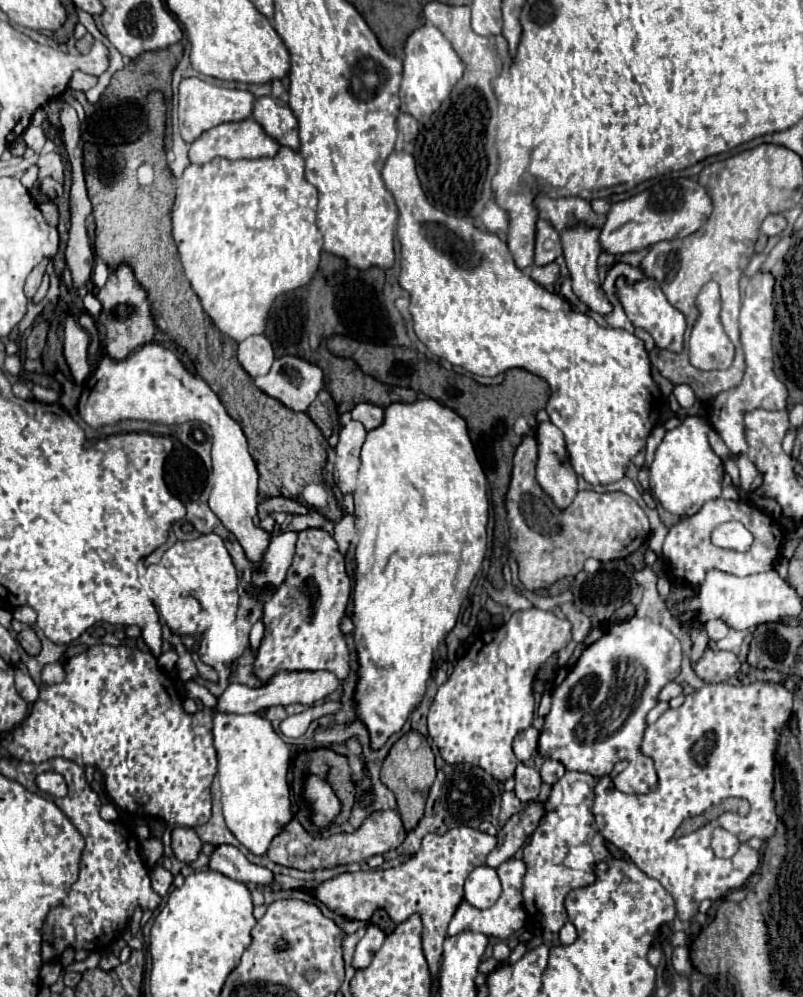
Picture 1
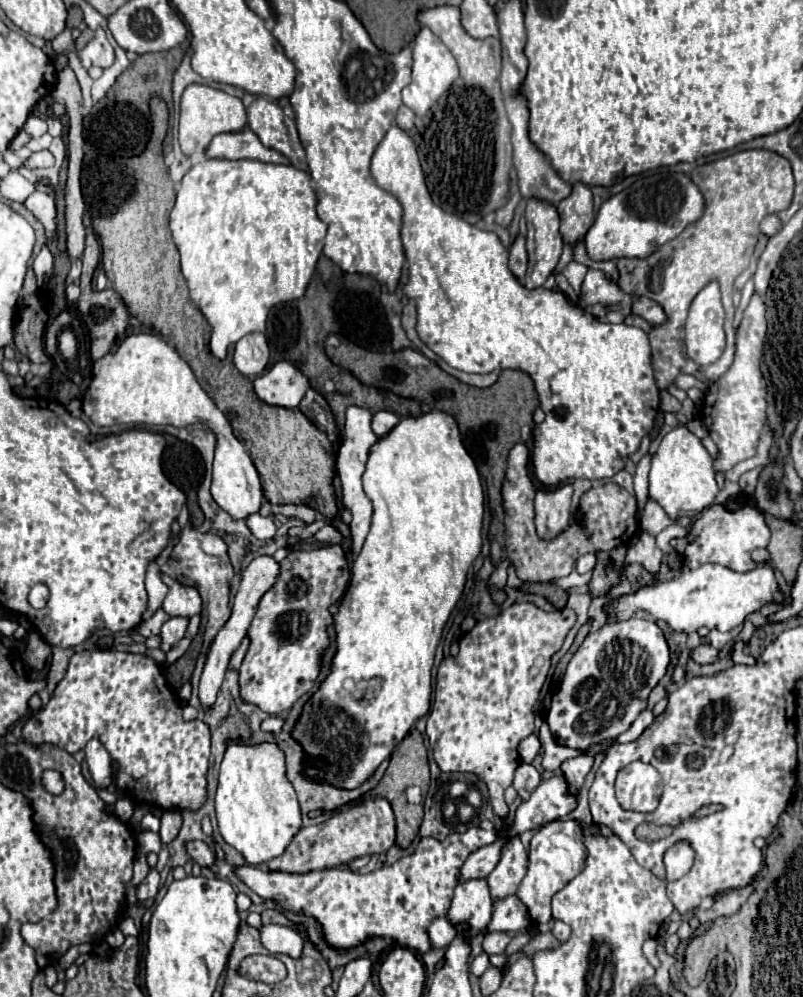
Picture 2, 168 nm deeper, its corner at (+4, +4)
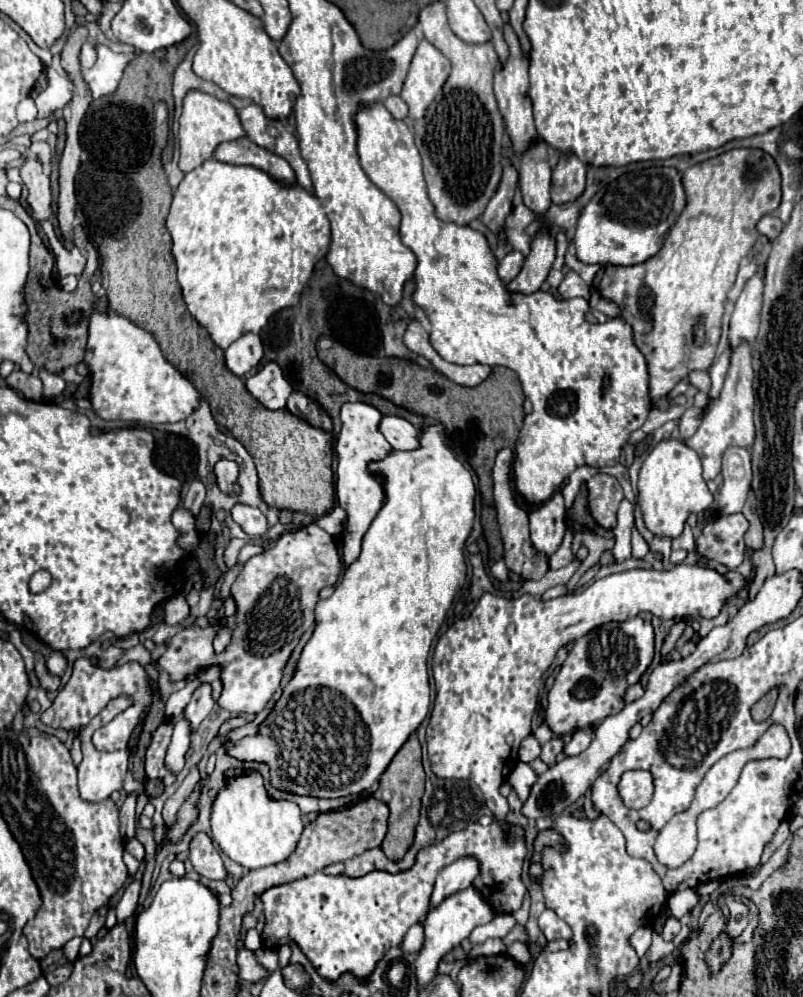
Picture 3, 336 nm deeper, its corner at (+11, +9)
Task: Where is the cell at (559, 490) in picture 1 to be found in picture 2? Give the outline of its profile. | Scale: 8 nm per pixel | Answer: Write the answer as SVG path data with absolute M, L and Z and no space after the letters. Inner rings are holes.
M560 484L554 490L536 492L536 532L542 540L556 538L572 520L572 486Z

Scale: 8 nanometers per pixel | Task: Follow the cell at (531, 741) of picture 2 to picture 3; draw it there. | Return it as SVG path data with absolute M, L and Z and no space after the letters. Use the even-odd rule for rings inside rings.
M527 735L519 745L519 759L529 763L529 761L537 759L539 753L541 753L541 745L537 743L537 739L533 735Z

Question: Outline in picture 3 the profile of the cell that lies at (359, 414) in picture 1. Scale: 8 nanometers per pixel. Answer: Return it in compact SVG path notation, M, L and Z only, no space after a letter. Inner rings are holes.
M383 415L379 423L379 431L381 435L385 435L385 439L391 443L393 449L409 451L409 449L419 447L419 431L403 417Z

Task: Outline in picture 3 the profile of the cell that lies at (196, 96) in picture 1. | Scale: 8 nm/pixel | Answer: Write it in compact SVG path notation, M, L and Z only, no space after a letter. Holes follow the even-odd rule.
M189 91L183 99L183 111L179 117L179 167L181 171L191 171L195 165L201 165L205 159L209 159L215 151L215 147L223 141L233 141L243 137L243 125L239 121L239 115L235 107L227 101L219 101L213 95L201 93L201 91Z

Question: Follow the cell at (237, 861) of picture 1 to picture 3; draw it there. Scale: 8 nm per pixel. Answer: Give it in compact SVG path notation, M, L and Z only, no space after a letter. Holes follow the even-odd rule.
M493 821L489 827L471 823L465 829L447 835L439 843L423 847L417 853L413 867L399 873L371 871L363 877L347 877L317 871L309 877L269 887L261 893L265 905L265 929L261 933L263 945L277 947L295 941L311 959L317 973L329 981L337 979L345 971L351 971L355 977L367 977L383 953L391 945L403 941L413 923L425 921L437 873L457 857L465 855L481 861L473 886L485 901L497 911L515 913L527 893L521 879L527 855L523 829L513 825L513 843L507 843L499 823Z

